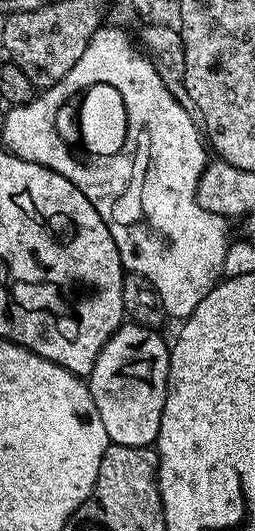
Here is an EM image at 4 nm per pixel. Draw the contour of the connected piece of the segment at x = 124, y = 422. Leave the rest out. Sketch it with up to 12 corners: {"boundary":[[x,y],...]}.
{"boundary":[[125,322],[88,392],[109,444],[150,447],[168,392],[169,344]]}

